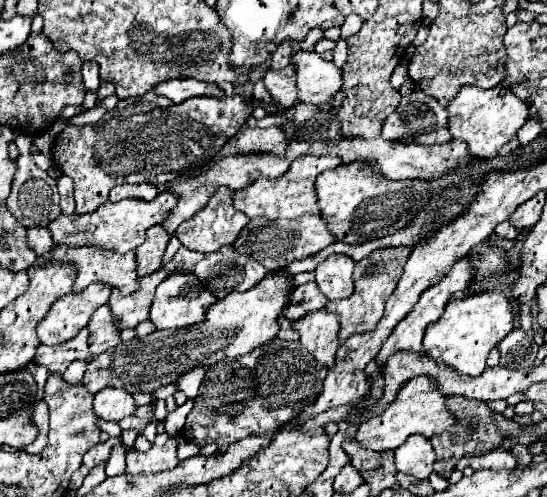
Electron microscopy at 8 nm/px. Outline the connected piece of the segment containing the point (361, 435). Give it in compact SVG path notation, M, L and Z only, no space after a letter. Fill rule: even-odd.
M419 376L401 388L395 402L389 404L385 412L363 422L355 436L369 450L387 450L387 448L395 450L411 434L421 434L425 438L431 438L433 434L449 432L455 424L457 424L457 416L447 408L447 396L437 390L437 382L433 378Z

